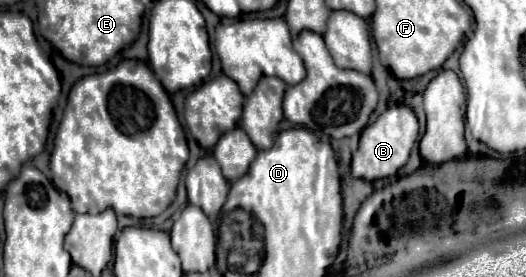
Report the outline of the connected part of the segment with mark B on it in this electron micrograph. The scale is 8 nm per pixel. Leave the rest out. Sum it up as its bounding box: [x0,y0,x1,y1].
[352,106,418,180]

